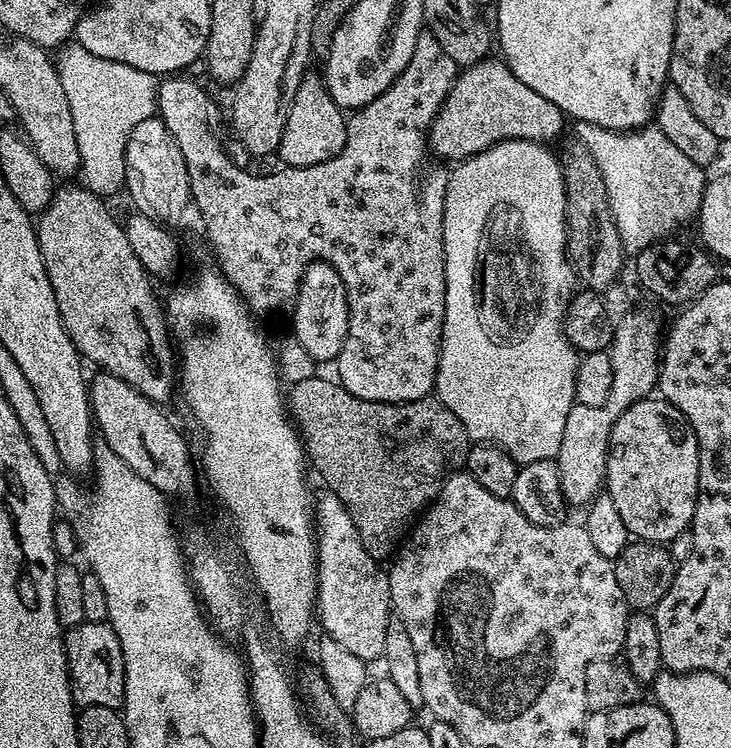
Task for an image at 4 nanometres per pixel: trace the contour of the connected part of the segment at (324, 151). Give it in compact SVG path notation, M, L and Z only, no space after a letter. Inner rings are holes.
M305 74L300 80L282 130L278 149L280 164L289 168L305 168L334 158L346 146L348 122L345 113L330 98L328 88L319 75Z

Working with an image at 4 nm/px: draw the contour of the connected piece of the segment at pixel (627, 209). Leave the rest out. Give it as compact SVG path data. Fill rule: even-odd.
M577 120L573 137L580 140L601 171L608 210L623 251L637 254L669 237L675 228L699 213L708 178L705 169L689 160L656 124L630 133L618 133L596 123Z

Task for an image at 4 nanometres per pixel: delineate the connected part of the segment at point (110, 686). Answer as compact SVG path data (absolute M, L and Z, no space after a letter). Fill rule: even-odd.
M102 621L85 622L67 629L63 637L73 704L77 709L90 706L119 709L124 703L124 659L122 642L118 642L112 625Z

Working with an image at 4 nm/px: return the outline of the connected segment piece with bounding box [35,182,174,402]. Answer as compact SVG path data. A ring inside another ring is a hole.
M74 182L65 183L68 184L65 188L57 187L53 191L52 200L35 221L36 241L64 328L73 346L89 365L97 364L95 367L99 371L122 378L122 382L134 386L134 390L141 392L147 400L165 402L171 398L172 392L174 396L174 344L170 339L165 309L152 293L149 272L131 249L123 223L108 213L107 206L100 201L103 199L79 183L70 183Z

